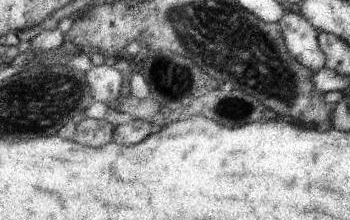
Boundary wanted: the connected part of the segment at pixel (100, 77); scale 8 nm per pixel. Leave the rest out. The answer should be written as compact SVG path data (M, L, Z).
M102 64L87 73L87 79L95 104L105 105L119 98L123 86L123 72L119 72L117 68Z

